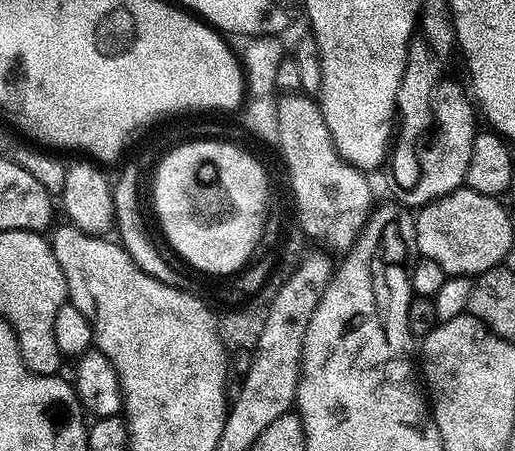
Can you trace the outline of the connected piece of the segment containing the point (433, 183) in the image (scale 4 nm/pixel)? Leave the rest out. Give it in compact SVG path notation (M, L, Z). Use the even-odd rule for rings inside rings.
M442 78L436 84L432 94L432 110L434 112L433 135L431 145L424 147L421 152L421 174L411 191L402 193L402 203L407 206L422 206L431 200L449 194L453 190L464 187L469 170L469 158L473 156L473 142L477 125L477 108L469 95L468 89L463 88L455 80Z

